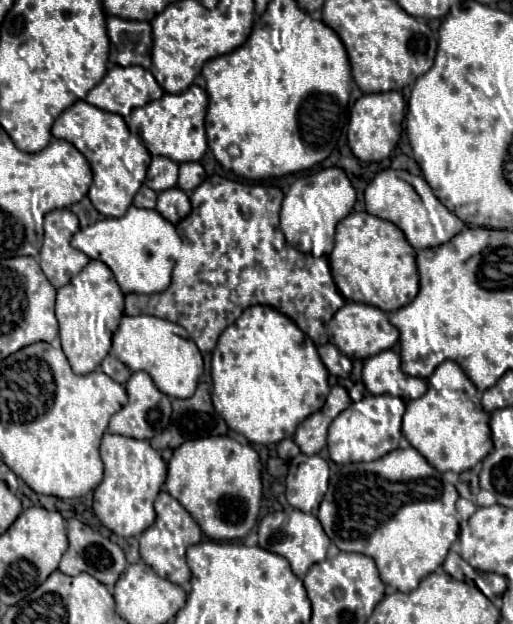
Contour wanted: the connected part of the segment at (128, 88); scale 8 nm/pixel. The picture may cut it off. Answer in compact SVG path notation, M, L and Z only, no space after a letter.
M112 67L104 79L88 93L86 101L98 109L110 111L110 113L118 113L122 117L128 117L132 109L136 107L144 107L148 101L156 101L164 95L162 87L156 83L156 79L152 77L152 73L144 67Z

